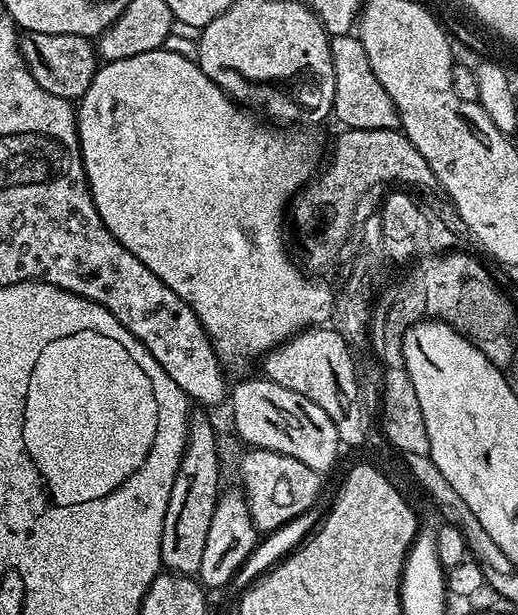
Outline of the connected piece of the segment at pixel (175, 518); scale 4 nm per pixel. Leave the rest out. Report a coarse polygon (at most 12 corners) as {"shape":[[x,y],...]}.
{"shape":[[206,410],[187,444],[161,529],[161,564],[198,576],[219,487]]}

